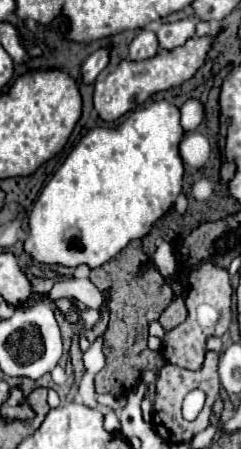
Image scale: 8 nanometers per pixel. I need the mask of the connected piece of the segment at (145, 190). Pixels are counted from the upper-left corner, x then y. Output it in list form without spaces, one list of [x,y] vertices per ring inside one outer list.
[[[152,101],[148,103],[146,107],[140,107],[136,111],[132,111],[132,115],[128,115],[128,119],[118,127],[118,129],[108,129],[108,127],[96,127],[92,131],[88,131],[80,145],[74,147],[74,151],[68,155],[68,159],[64,161],[64,165],[56,171],[56,175],[52,177],[52,181],[44,187],[42,195],[38,197],[34,209],[30,211],[30,221],[28,221],[28,237],[24,241],[24,251],[38,263],[44,263],[44,265],[62,265],[62,267],[78,267],[82,263],[86,263],[88,267],[100,267],[104,265],[106,261],[110,261],[116,253],[120,253],[132,239],[142,239],[152,223],[162,217],[174,203],[174,199],[180,195],[182,191],[182,175],[184,175],[184,167],[182,167],[182,159],[180,159],[180,153],[178,153],[178,143],[182,139],[184,131],[180,127],[180,111],[170,105],[168,101]]]

